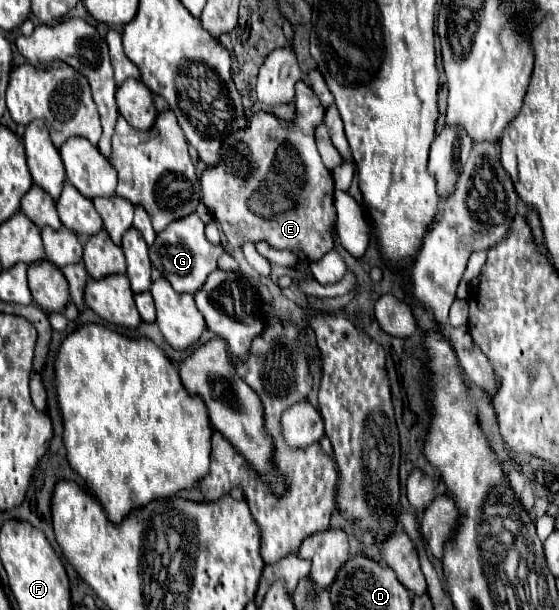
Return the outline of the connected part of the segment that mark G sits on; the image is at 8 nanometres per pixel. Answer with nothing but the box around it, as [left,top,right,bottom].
[149,214,223,294]

